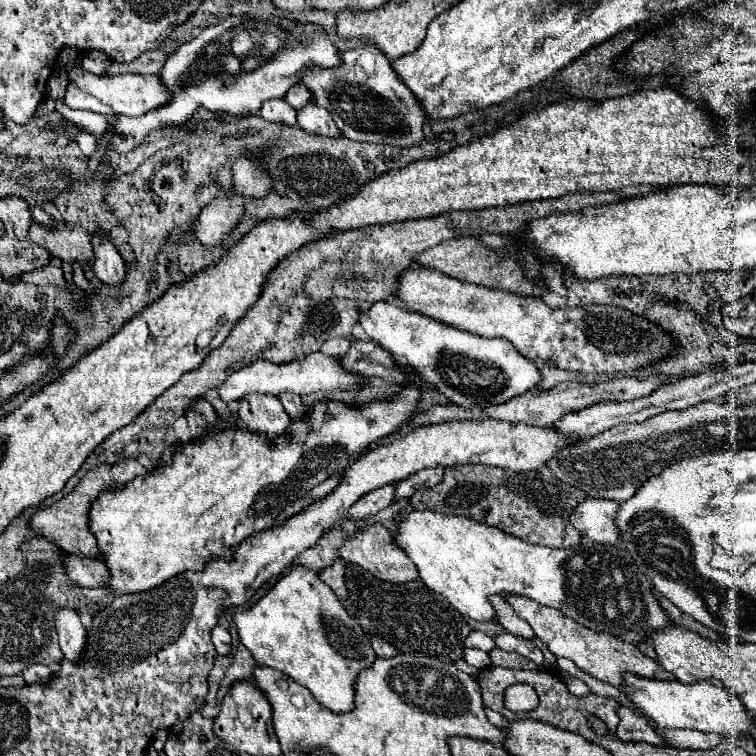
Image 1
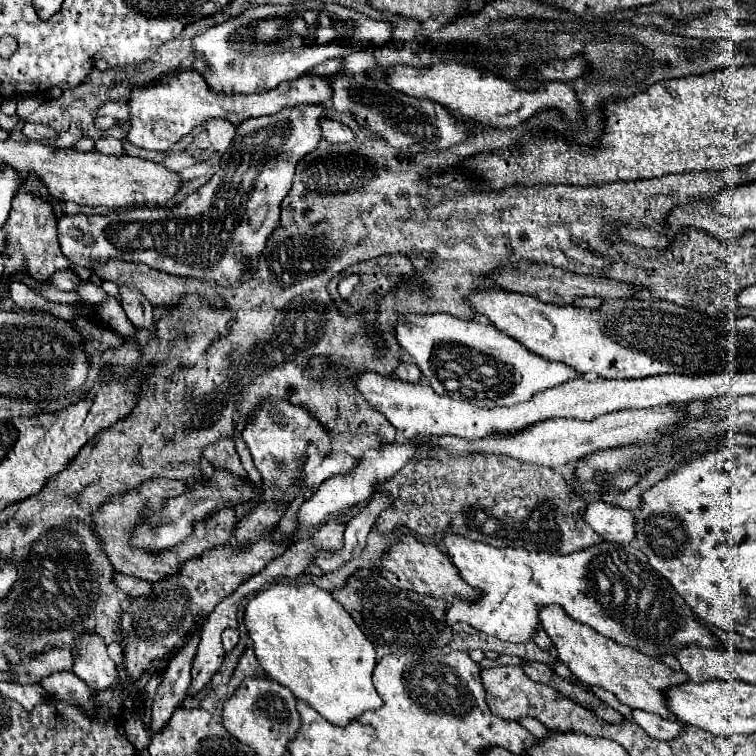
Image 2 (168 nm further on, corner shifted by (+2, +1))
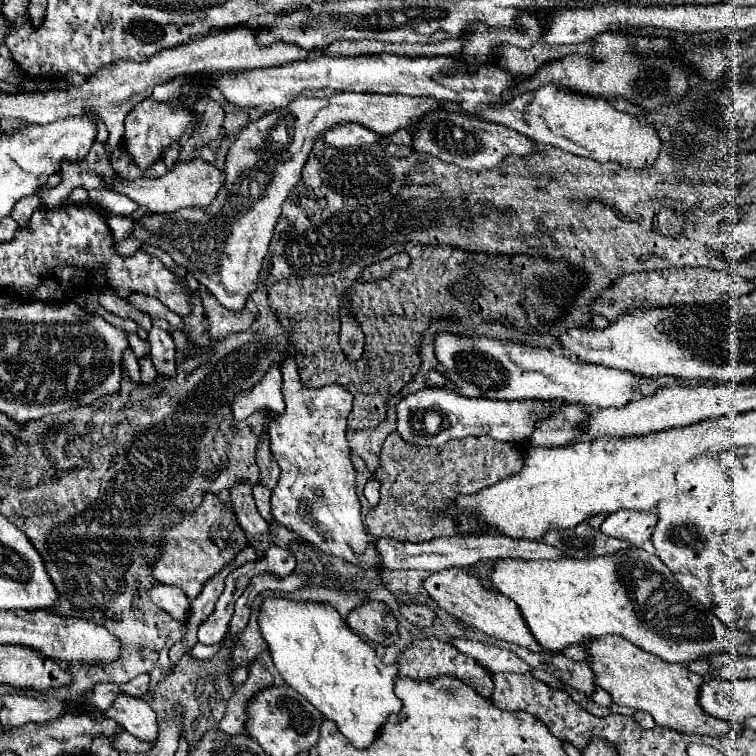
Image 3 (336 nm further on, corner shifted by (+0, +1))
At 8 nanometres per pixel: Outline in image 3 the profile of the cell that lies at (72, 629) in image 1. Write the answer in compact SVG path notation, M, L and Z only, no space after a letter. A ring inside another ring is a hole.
M119 694L113 706L105 712L106 718L113 718L125 726L127 732L139 740L155 742L157 738L157 718L149 704L137 696Z

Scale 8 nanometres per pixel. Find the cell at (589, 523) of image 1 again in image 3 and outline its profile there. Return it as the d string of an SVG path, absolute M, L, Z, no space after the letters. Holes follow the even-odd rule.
M617 510L607 514L601 524L601 532L613 538L621 538L631 546L643 546L657 524L657 516L653 512L635 512L635 510Z

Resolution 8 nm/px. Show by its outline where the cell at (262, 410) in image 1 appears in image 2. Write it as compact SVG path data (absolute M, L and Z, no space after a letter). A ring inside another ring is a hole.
M265 400L253 422L245 426L243 440L249 446L257 470L263 474L263 484L269 500L285 504L291 504L297 496L307 500L313 494L313 490L305 488L303 462L307 446L315 444L321 454L331 452L331 436L327 428L307 408L295 406L287 400Z

